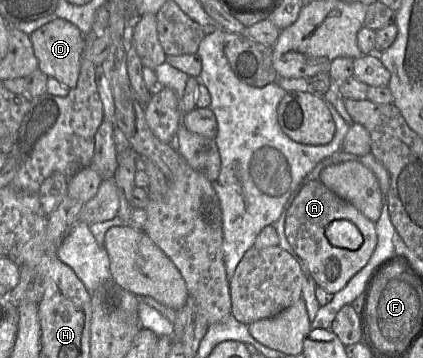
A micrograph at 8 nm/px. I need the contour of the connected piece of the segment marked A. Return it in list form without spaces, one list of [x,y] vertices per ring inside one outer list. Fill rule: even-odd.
[[[320,180],[305,184],[293,199],[285,219],[285,235],[293,250],[307,265],[316,285],[331,294],[341,290],[368,263],[378,242],[375,222],[336,195]],[[339,219],[348,220],[358,227],[363,236],[359,249],[349,250],[330,243],[326,229],[331,222]]]

